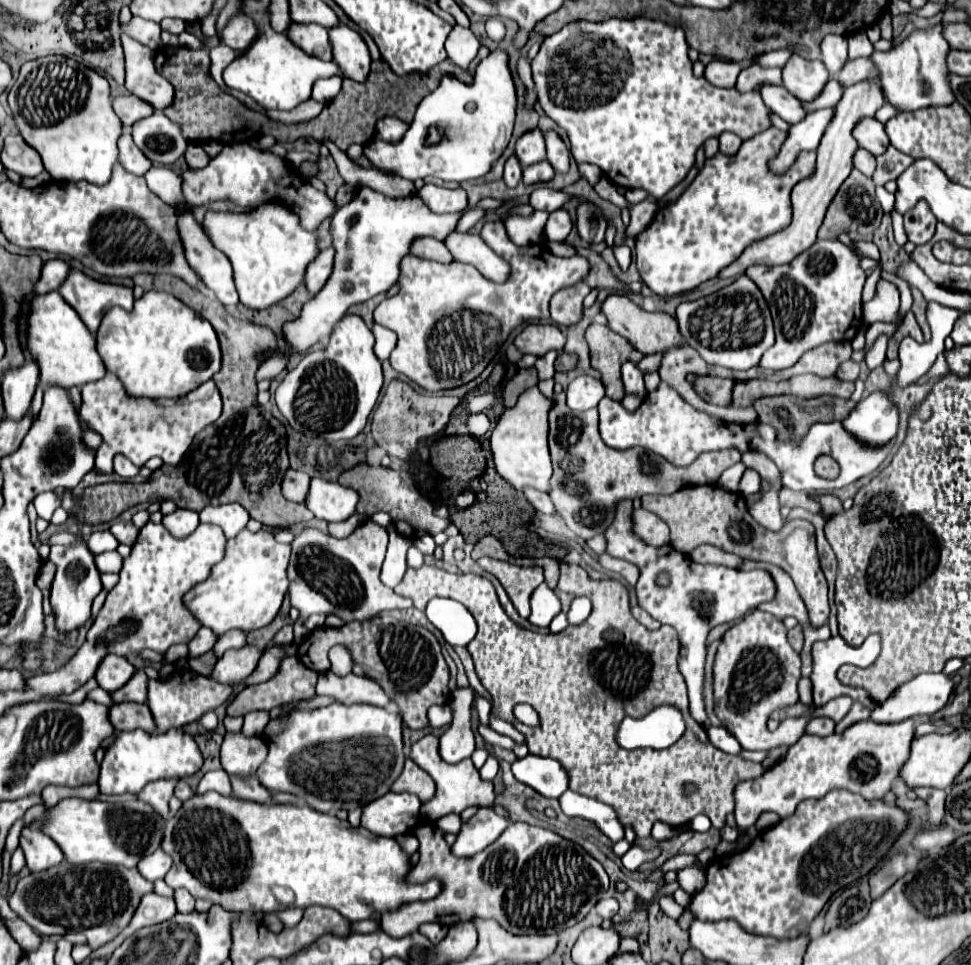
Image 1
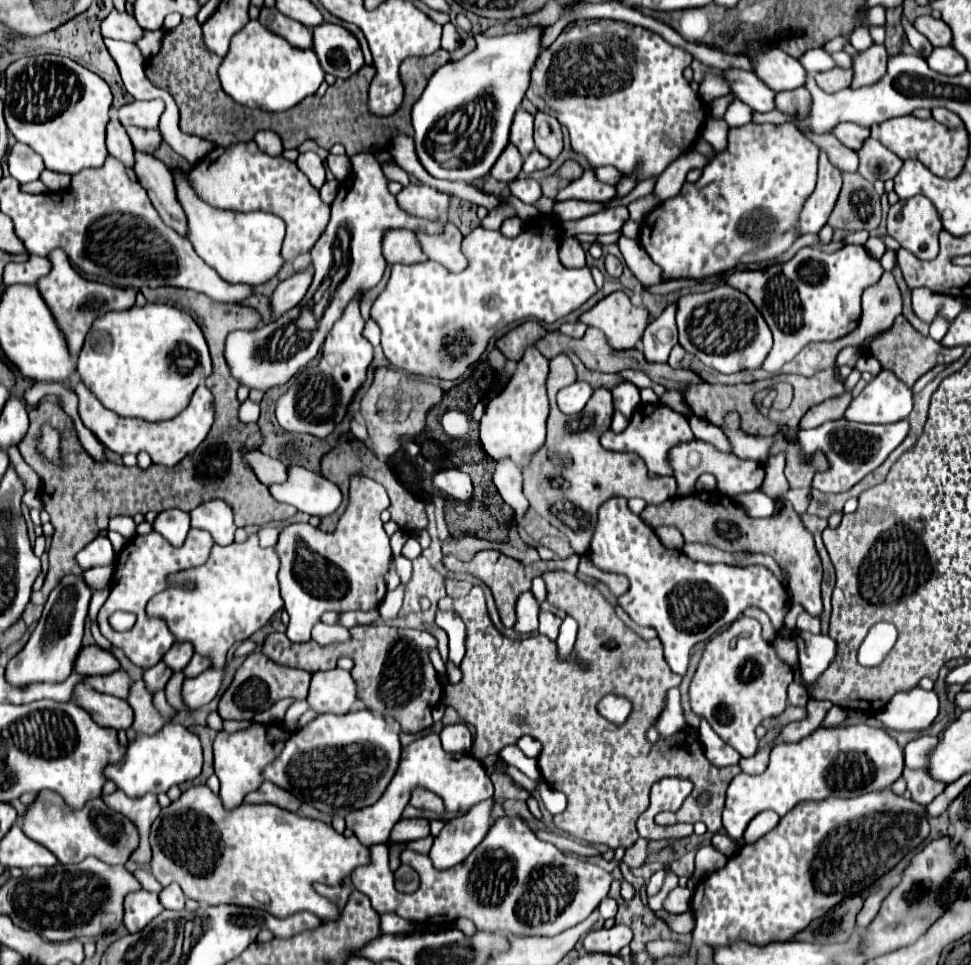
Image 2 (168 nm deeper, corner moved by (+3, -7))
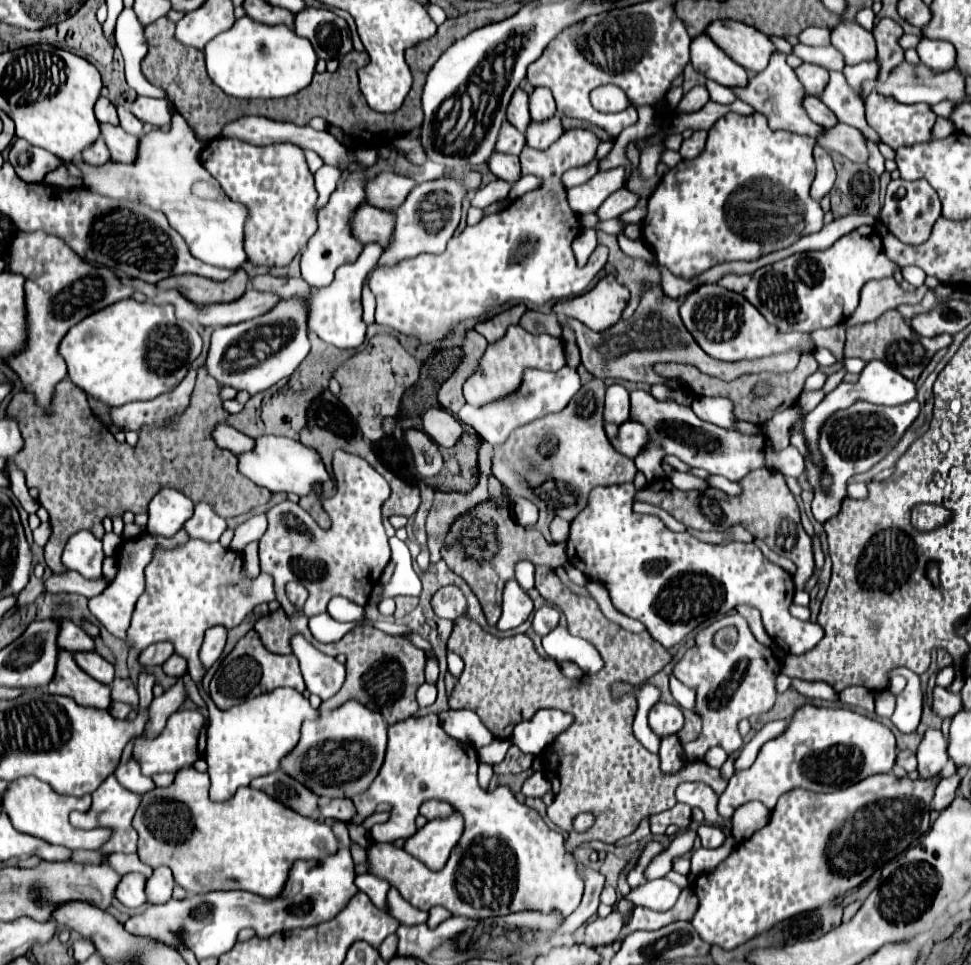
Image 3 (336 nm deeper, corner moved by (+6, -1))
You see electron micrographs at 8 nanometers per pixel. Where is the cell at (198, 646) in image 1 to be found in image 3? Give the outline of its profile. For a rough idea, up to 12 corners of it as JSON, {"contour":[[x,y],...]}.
{"contour":[[153,643],[141,651],[143,667],[163,665],[173,645]]}

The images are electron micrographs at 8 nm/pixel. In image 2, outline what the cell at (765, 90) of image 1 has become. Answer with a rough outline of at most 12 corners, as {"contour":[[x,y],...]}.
{"contour":[[726,71],[732,93],[752,111],[776,109],[756,73]]}

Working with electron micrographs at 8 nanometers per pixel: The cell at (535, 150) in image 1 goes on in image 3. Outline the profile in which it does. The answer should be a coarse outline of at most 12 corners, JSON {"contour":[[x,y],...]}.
{"contour":[[517,89],[507,107],[507,121],[525,131],[529,95]]}

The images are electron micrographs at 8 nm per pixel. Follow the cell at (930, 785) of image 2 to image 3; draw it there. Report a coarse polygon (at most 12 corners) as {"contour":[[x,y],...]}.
{"contour":[[927,729],[919,747],[919,777],[941,773],[947,763],[947,739]]}

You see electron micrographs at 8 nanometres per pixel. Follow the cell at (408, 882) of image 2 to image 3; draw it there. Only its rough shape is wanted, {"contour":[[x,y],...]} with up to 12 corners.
{"contour":[[395,887],[387,893],[387,913],[401,925],[419,925],[427,913],[409,905]]}

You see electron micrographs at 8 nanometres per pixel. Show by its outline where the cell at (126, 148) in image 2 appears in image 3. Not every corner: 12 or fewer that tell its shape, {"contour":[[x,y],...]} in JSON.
{"contour":[[107,97],[95,103],[101,123],[119,125],[115,105]]}

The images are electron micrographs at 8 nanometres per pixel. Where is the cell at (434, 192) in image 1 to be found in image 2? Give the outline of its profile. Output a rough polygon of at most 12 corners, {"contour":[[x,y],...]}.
{"contour":[[426,185],[404,187],[396,199],[410,215],[438,219],[452,197]]}

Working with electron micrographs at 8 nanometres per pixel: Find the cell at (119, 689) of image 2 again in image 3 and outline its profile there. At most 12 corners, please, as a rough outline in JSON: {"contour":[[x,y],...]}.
{"contour":[[95,649],[73,653],[77,665],[99,683],[109,685],[113,665]]}

